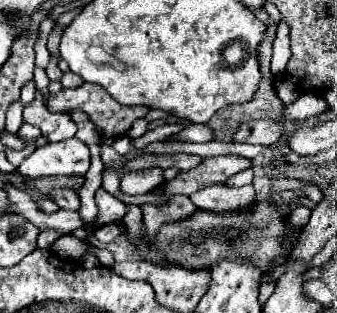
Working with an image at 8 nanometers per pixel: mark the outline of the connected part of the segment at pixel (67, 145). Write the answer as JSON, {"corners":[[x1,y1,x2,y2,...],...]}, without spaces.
{"corners":[[77,138,45,144,37,148,19,166,19,172,29,178,71,176,71,174,85,174,87,170,89,170,89,148]]}

